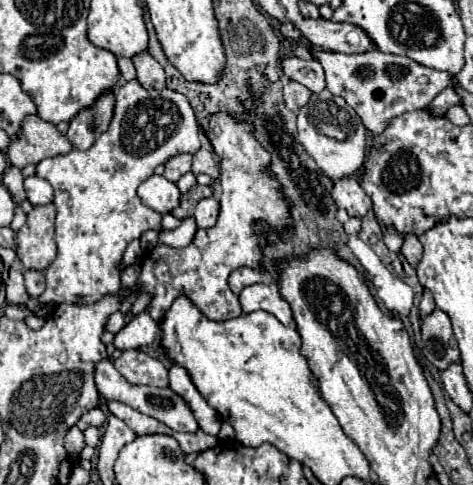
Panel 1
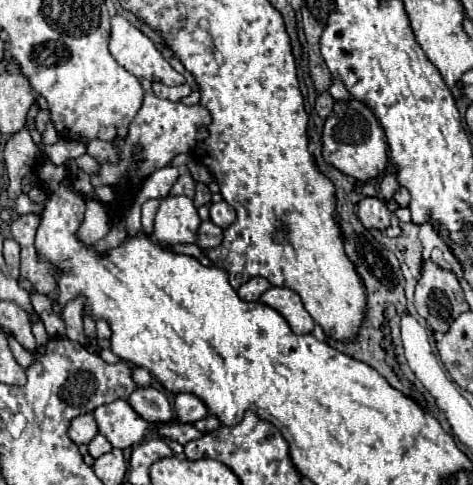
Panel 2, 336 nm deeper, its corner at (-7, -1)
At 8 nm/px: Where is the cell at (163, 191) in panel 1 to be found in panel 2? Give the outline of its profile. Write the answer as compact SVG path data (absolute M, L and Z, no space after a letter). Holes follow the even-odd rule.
M167 195L159 199L155 213L155 239L163 245L193 243L201 219L193 201L185 195Z

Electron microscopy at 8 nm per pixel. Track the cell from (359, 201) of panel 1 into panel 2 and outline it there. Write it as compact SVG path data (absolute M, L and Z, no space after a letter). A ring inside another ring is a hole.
M363 197L357 203L357 217L367 229L385 231L389 227L391 213L389 213L385 201L381 201L379 197Z

